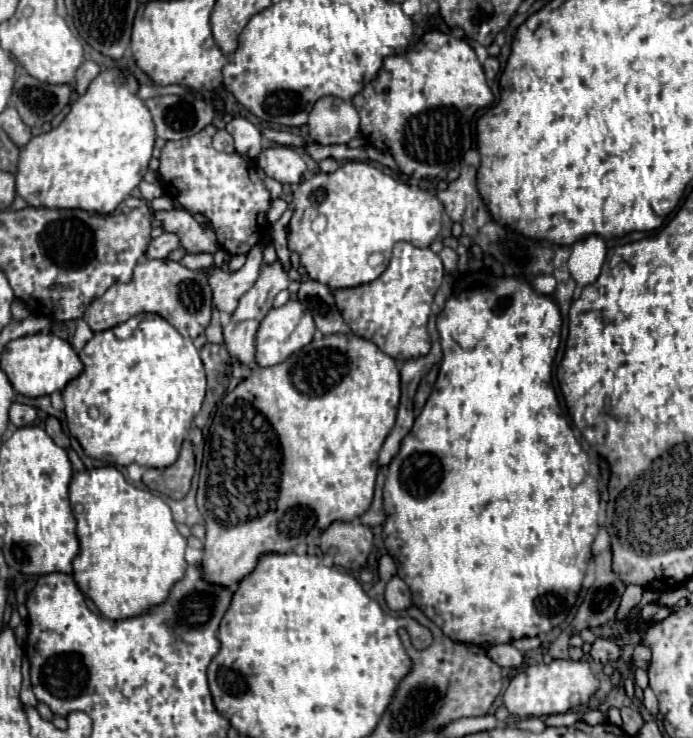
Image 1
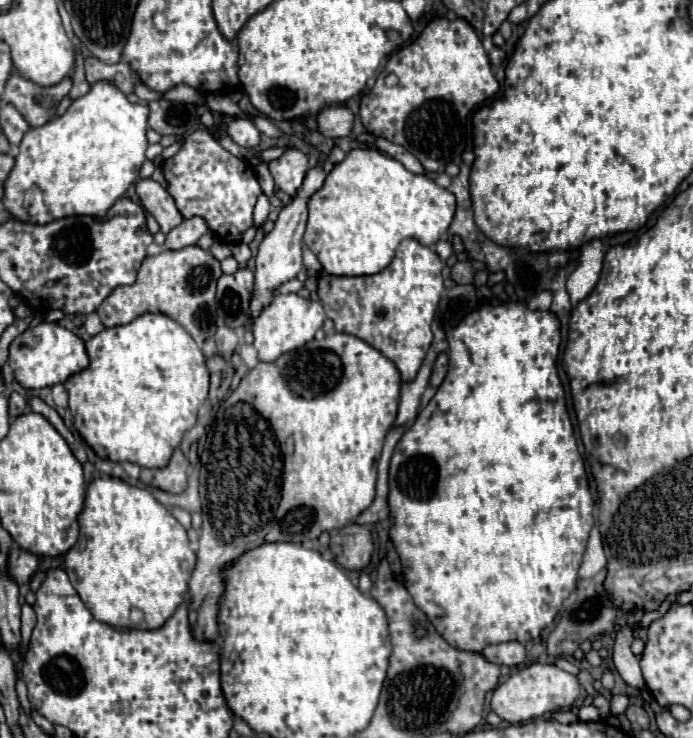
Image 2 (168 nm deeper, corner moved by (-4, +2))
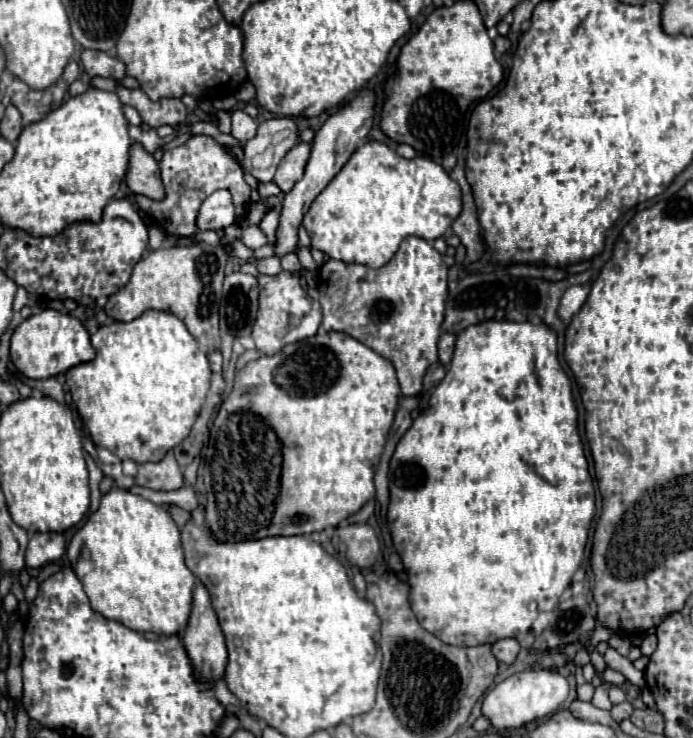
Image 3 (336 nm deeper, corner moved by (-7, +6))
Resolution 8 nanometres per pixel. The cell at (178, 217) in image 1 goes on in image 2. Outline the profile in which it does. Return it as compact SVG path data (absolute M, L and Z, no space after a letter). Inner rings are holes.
M140 178L136 182L136 194L142 206L158 220L164 234L168 234L172 228L176 228L182 222L182 216L172 196L166 192L164 186L154 182L152 178Z

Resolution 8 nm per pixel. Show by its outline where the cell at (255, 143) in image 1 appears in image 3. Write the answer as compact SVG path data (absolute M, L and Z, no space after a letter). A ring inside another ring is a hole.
M235 110L233 116L231 116L231 120L233 120L233 132L231 134L237 140L247 142L247 140L251 140L255 136L255 132L257 132L257 120L253 120L251 116L247 116L241 110Z

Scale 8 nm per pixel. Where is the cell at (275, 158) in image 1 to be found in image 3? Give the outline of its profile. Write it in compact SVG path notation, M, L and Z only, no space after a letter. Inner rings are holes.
M297 144L297 146L293 146L293 148L285 154L285 158L281 160L281 164L279 164L277 172L275 172L273 182L275 182L283 192L289 192L289 190L293 188L293 184L303 176L303 170L305 170L309 152L311 152L311 146L309 146L309 144Z

